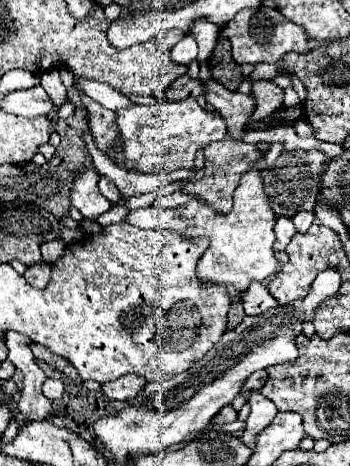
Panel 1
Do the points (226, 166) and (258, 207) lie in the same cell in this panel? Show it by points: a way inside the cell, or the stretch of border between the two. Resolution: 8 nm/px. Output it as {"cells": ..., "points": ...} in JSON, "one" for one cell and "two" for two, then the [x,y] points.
{"cells":"two","points":[[194,199],[202,201],[208,208],[220,214],[227,214],[232,209],[233,195],[242,176],[252,170],[253,167],[262,172]]}

